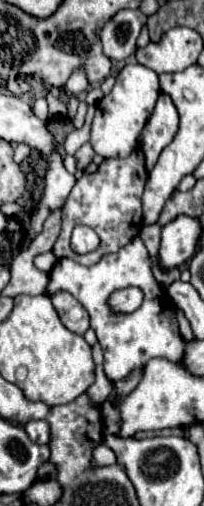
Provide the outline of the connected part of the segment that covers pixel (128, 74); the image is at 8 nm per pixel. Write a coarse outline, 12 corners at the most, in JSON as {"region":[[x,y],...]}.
{"region":[[125,65],[97,103],[91,145],[103,159],[137,149],[159,97],[157,73]]}

